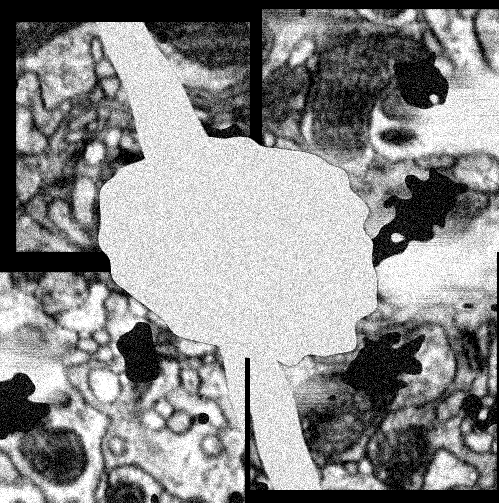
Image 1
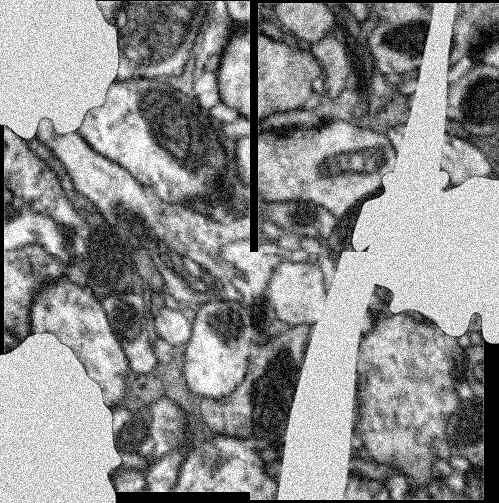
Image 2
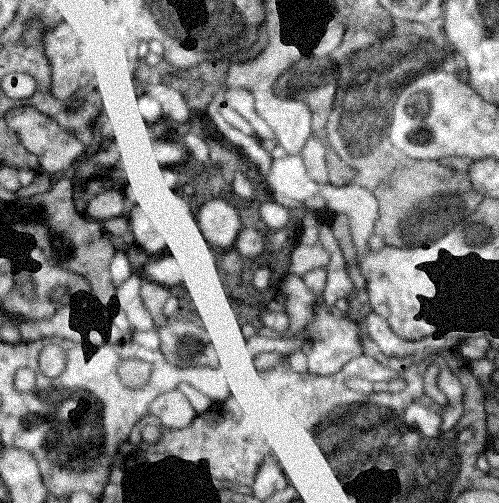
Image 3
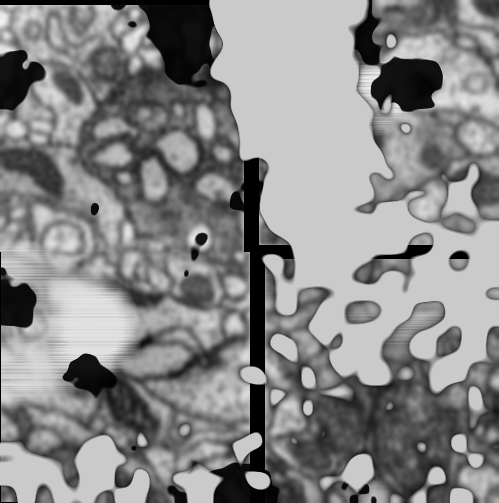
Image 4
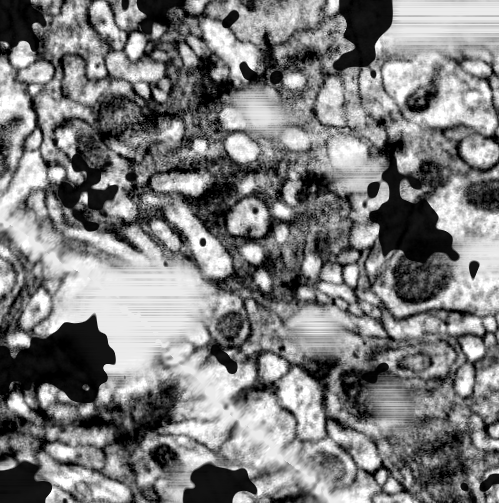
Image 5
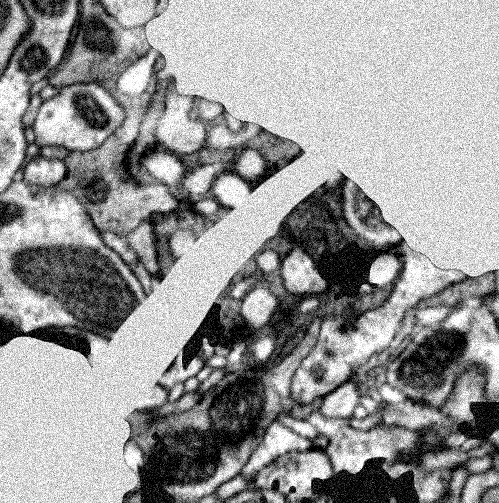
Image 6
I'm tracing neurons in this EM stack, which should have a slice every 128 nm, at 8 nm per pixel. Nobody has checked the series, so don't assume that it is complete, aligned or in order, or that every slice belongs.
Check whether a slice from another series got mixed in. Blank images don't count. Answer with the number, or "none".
2

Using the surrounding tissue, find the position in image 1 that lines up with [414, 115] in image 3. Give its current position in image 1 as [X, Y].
[400, 115]

